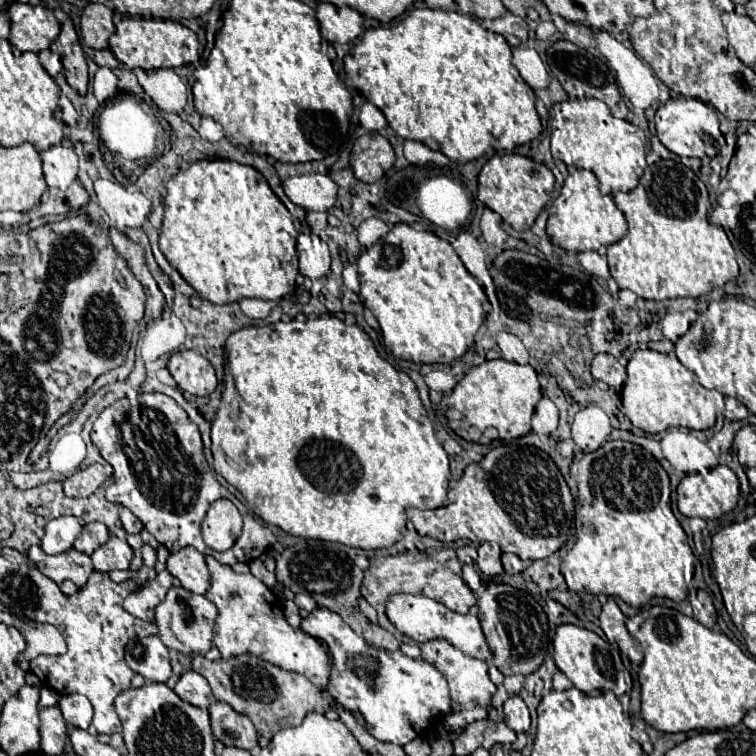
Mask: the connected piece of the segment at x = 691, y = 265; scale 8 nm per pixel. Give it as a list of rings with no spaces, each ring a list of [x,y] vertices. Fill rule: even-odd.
[[[663,159],[645,169],[639,185],[627,193],[613,195],[615,205],[623,211],[629,231],[627,235],[607,247],[607,259],[613,279],[619,289],[631,289],[643,299],[673,299],[673,297],[701,297],[711,293],[715,287],[723,287],[739,275],[735,261],[735,249],[721,227],[711,227],[707,213],[711,209],[709,193],[705,183],[683,163]]]

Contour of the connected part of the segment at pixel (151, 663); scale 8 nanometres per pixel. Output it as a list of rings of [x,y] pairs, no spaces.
[[[155,635],[141,637],[133,643],[129,643],[125,661],[135,673],[143,675],[147,681],[165,683],[171,675],[169,649]]]

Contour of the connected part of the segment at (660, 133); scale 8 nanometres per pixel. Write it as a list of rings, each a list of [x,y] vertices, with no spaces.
[[[681,97],[681,99],[669,99],[665,105],[661,105],[655,113],[655,127],[659,141],[673,151],[679,157],[705,157],[705,143],[703,135],[709,135],[715,145],[723,147],[723,135],[719,131],[719,117],[717,109],[709,103],[703,103],[699,99]]]

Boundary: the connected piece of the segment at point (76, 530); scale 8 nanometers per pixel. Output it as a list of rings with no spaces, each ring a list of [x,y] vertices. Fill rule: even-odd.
[[[57,517],[45,525],[45,537],[41,549],[49,555],[63,553],[73,547],[73,541],[81,535],[81,523],[75,517]]]

